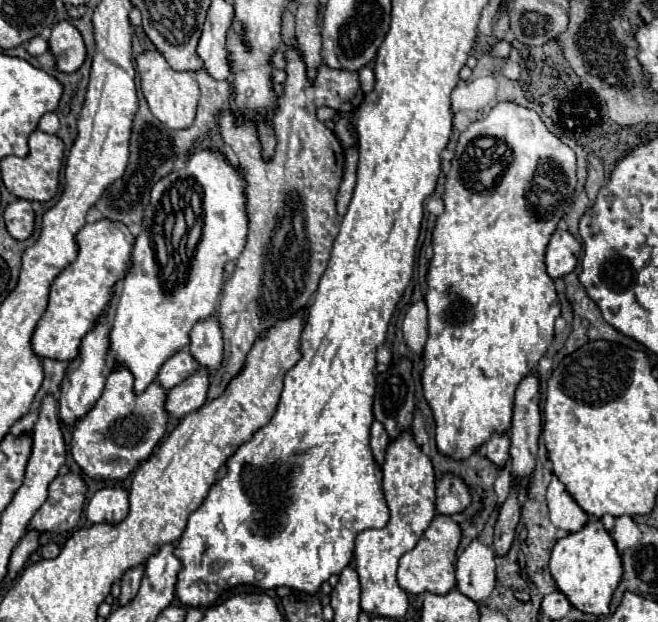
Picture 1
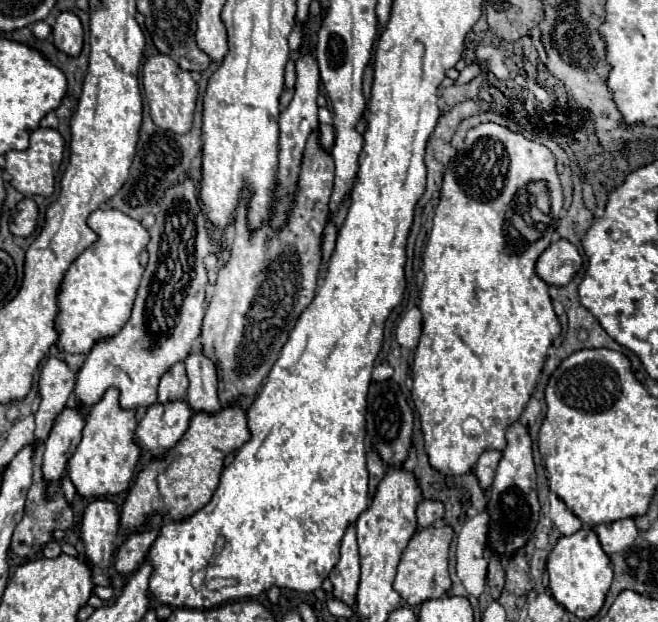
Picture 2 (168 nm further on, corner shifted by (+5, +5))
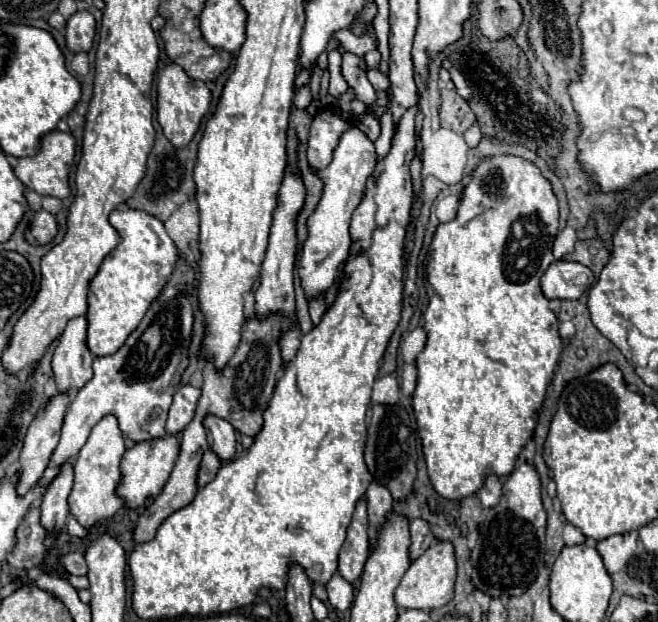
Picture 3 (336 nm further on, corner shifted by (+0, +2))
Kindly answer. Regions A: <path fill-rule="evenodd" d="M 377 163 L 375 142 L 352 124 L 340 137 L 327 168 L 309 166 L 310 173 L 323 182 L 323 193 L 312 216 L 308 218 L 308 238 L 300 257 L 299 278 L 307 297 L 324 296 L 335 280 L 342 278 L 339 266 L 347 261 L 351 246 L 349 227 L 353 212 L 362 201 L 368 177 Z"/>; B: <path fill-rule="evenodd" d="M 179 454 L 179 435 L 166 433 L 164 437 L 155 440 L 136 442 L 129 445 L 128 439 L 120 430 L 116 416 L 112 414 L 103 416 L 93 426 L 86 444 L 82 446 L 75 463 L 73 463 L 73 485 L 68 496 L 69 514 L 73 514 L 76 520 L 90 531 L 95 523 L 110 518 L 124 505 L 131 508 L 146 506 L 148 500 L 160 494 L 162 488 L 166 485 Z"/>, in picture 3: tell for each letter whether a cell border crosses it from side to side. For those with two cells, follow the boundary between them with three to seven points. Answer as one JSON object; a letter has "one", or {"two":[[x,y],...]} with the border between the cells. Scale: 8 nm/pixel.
{"A":"one","B":{"two":[[128,444],[119,463],[122,477],[117,486],[117,493],[125,504]]}}

